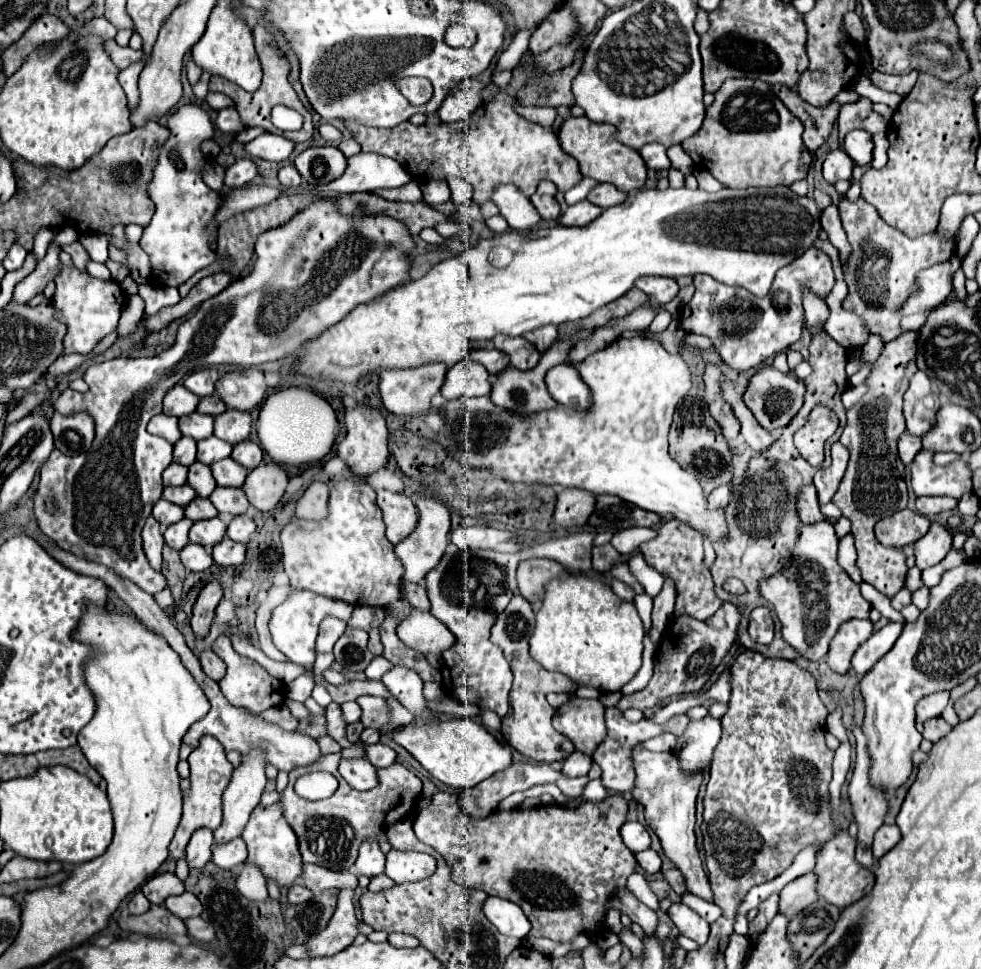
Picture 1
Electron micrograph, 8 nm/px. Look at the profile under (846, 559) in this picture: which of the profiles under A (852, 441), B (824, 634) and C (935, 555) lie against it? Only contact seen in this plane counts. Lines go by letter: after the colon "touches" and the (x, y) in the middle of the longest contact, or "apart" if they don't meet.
A: touches (856, 555)
B: touches (843, 567)
C: apart

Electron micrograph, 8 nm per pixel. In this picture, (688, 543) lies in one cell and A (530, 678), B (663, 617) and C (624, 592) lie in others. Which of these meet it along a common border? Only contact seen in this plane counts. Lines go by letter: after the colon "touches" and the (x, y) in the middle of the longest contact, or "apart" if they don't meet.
A: apart
B: touches (676, 592)
C: apart

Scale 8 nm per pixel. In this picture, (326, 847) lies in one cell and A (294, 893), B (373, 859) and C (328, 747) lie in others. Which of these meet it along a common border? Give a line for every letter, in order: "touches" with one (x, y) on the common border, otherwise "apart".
A: apart
B: touches (365, 842)
C: touches (330, 753)

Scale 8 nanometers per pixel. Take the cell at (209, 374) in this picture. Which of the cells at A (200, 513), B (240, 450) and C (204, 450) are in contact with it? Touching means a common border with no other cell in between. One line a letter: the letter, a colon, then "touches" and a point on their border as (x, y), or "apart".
A: apart
B: apart
C: apart

